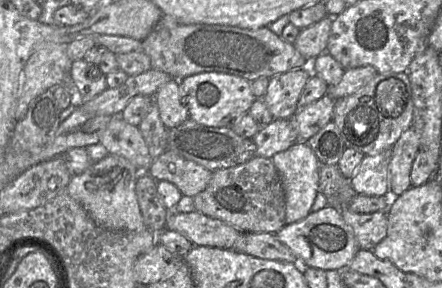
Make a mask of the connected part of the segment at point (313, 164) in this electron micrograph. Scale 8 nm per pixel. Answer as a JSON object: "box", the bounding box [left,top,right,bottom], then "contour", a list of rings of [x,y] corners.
{"box":[271,141,320,224],"contour":[[[299,141],[271,159],[285,190],[286,224],[298,222],[312,212],[319,191],[320,163],[307,143]]]}

